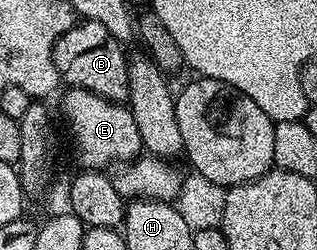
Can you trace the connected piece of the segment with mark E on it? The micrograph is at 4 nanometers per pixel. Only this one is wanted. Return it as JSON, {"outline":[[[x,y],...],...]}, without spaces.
{"outline":[[[79,87],[64,91],[61,92],[62,115],[70,126],[70,135],[74,138],[74,147],[78,150],[78,159],[83,168],[110,169],[113,163],[129,165],[143,154],[140,129],[136,129],[129,106],[113,103]]]}

